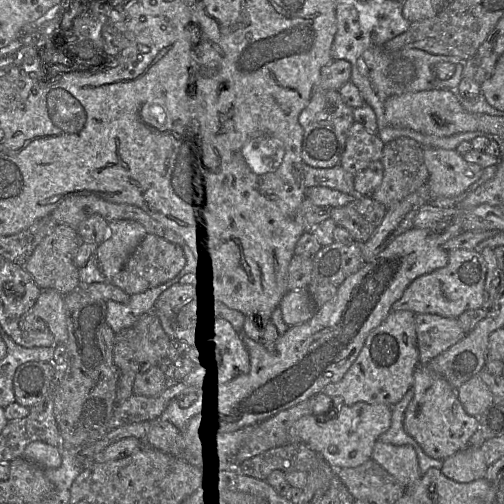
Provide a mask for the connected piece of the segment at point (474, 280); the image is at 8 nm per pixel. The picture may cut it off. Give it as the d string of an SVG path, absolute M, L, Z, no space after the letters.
M466 249L449 250L447 265L414 279L401 298L392 305L392 311L408 310L415 314L458 318L465 311L483 306L485 279L486 264L479 252Z

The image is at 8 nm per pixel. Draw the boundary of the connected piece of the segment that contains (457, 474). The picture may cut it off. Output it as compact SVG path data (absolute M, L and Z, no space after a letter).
M468 445L443 460L441 471L457 482L472 482L484 478L487 468L482 448Z

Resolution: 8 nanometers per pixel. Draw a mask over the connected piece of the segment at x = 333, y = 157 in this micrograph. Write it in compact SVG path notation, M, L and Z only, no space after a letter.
M316 90L312 94L310 102L299 115L304 130L302 159L307 165L332 168L340 164L347 132L354 123L353 110L343 101L338 90Z

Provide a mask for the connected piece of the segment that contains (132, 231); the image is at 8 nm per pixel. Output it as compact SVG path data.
M118 220L108 224L106 239L95 249L97 266L105 282L119 273L146 235L145 228L133 220Z

